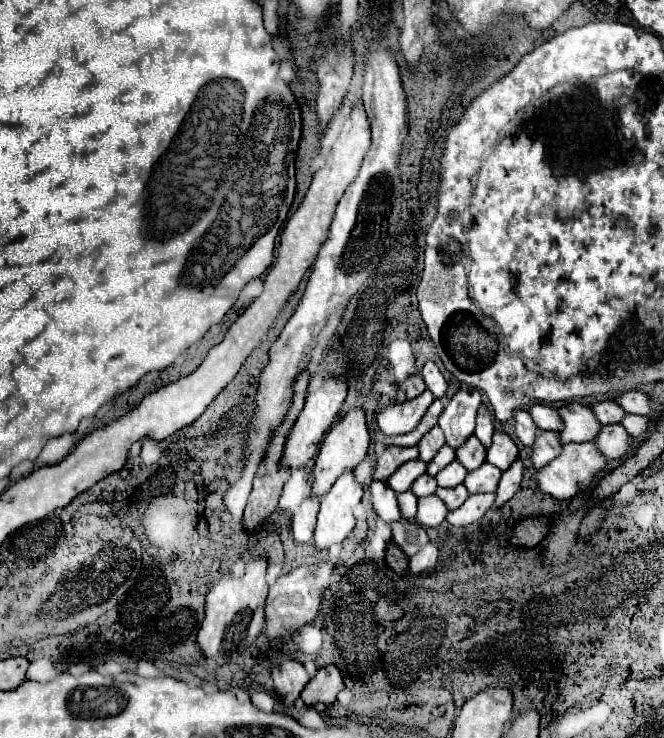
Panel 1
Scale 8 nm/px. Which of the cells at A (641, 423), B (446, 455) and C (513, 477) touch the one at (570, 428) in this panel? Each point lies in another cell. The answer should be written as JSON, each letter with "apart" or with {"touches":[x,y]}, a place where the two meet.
{"A":"apart","B":"apart","C":"apart"}

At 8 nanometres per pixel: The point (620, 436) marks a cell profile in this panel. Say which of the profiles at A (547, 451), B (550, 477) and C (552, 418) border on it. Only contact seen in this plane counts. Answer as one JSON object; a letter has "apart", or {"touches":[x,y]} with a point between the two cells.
{"A":"apart","B":{"touches":[600,451]},"C":"apart"}

